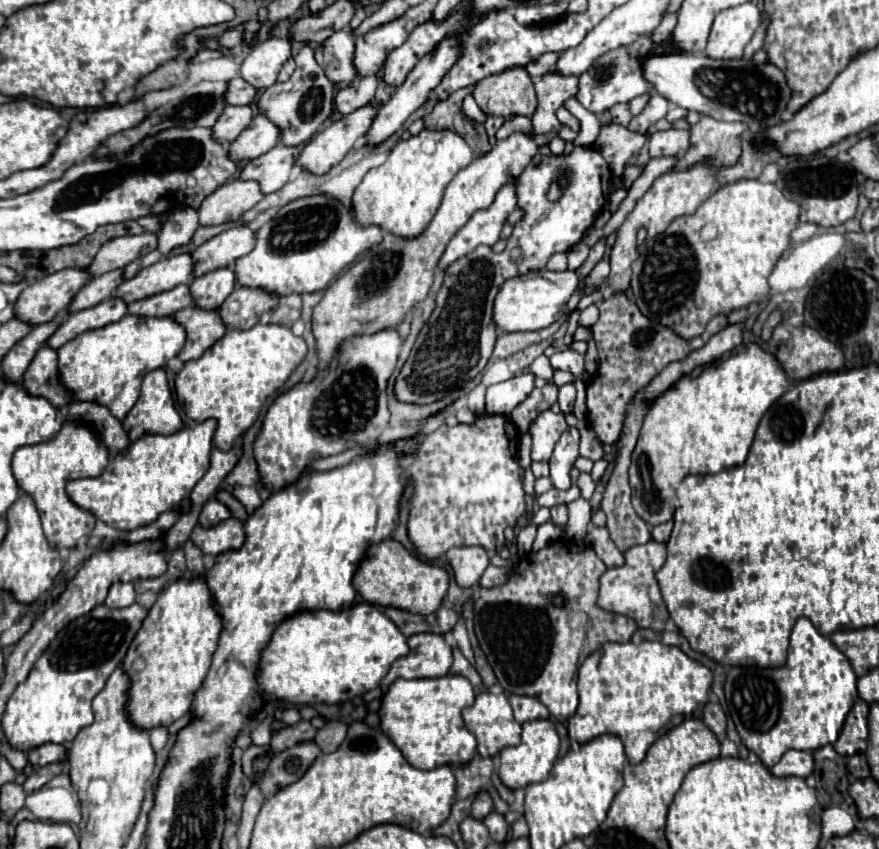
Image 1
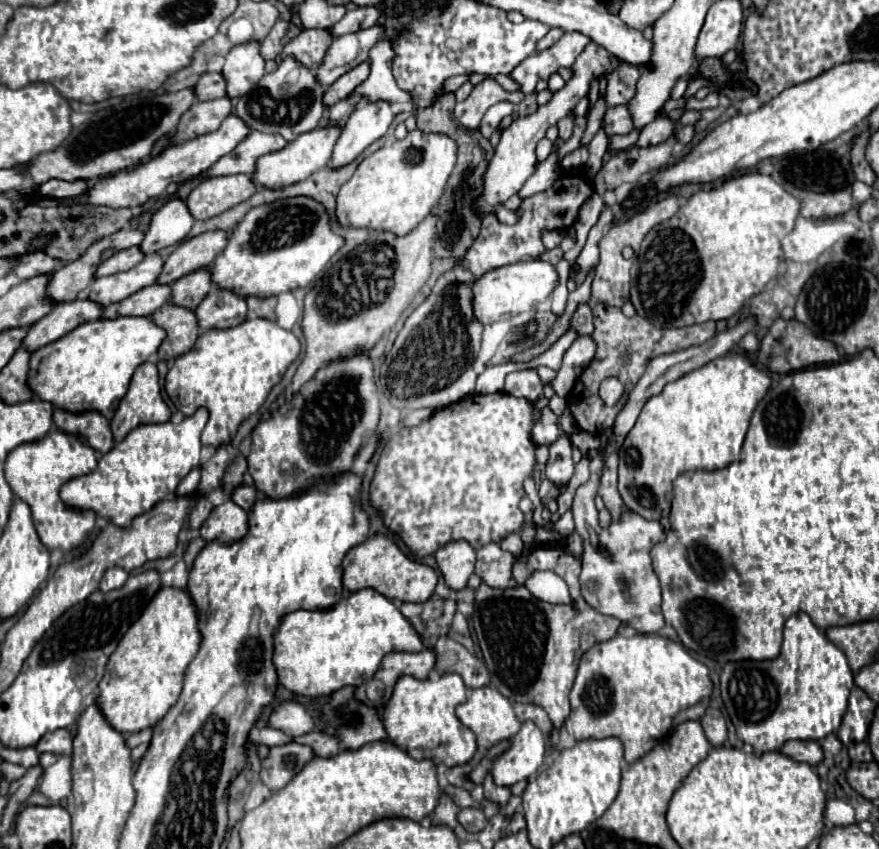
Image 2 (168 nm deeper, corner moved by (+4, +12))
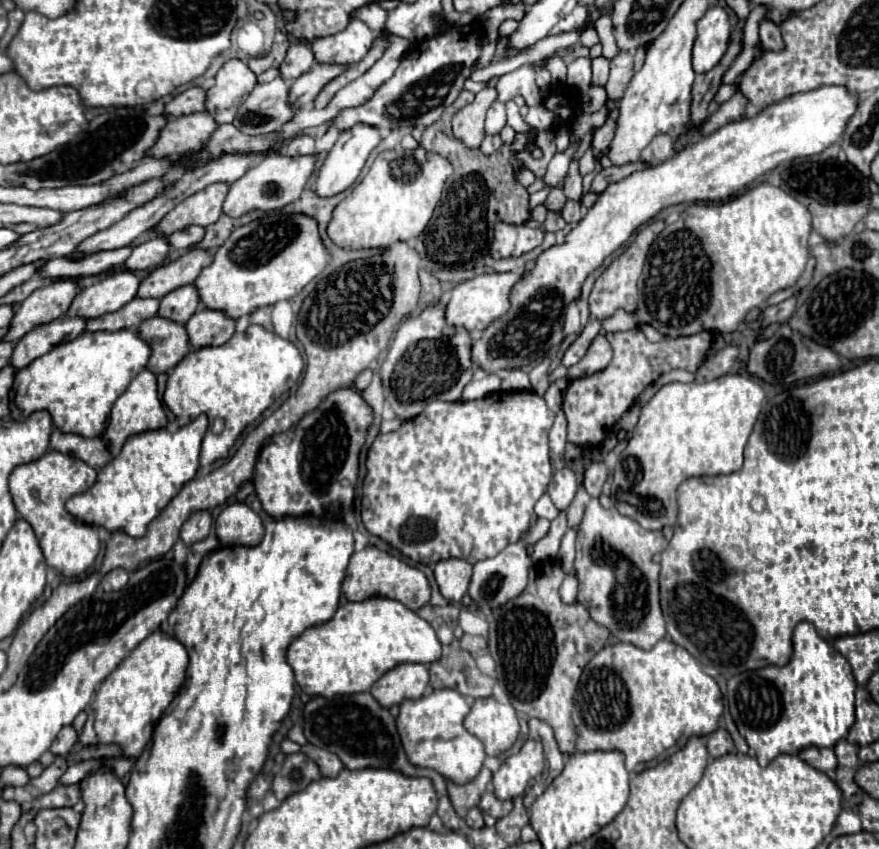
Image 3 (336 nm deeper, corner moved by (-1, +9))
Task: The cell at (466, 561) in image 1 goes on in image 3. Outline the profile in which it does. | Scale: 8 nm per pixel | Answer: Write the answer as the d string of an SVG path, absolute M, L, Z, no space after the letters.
M445 559L435 565L435 581L439 585L439 591L449 601L461 601L461 597L467 593L469 579L471 579L473 565L463 559Z

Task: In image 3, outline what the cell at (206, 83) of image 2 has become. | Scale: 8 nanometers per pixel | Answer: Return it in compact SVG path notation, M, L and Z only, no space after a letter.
M191 87L191 89L179 93L177 97L173 97L165 105L163 115L179 117L179 115L191 115L191 113L197 113L203 109L205 109L205 91L201 87Z

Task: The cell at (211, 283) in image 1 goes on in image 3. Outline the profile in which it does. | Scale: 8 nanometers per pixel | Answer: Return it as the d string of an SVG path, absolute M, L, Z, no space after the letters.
M185 285L171 291L169 295L161 299L157 315L185 325L189 317L197 311L197 307L199 307L199 295L197 295L195 285Z

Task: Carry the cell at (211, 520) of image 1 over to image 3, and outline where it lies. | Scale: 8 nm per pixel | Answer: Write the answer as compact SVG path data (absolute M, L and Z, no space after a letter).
M197 511L183 523L179 537L189 547L189 545L205 539L209 535L209 529L211 529L211 515L209 515L209 511Z

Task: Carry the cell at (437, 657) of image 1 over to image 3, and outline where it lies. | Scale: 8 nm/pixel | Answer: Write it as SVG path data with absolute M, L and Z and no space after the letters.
M403 663L401 667L395 667L393 671L387 671L373 687L371 695L379 701L381 707L389 709L391 705L399 705L405 699L419 699L425 695L425 689L429 685L429 671L425 665L413 665L413 663Z

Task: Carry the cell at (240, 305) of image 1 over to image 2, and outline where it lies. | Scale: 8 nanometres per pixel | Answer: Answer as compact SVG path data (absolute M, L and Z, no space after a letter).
M212 286L212 292L196 308L200 328L234 328L244 322L248 312L248 300L232 290Z

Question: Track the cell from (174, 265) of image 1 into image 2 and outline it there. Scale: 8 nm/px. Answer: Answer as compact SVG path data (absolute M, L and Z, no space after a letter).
M146 254L140 264L126 272L118 272L116 276L104 276L100 280L92 282L90 300L100 300L104 308L112 302L120 302L128 298L130 294L138 292L140 288L146 288L148 284L156 284L158 276L162 272L164 258L160 254Z

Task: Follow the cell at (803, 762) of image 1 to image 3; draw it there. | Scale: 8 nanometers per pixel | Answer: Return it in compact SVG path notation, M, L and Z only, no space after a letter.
M809 747L805 751L799 753L799 757L809 763L811 767L819 769L819 771L835 771L837 769L837 757L833 753L833 749L825 749L825 747Z

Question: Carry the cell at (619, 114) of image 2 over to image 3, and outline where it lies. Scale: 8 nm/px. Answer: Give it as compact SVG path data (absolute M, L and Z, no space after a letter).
M617 109L609 115L609 119L605 121L605 125L599 127L599 129L595 131L595 135L593 135L593 143L591 143L591 147L593 147L593 155L607 151L607 147L609 147L609 143L611 143L611 139L613 139L615 121L617 121Z

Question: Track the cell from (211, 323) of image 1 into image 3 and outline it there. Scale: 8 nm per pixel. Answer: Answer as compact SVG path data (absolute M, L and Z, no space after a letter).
M151 317L151 319L147 319L145 323L141 323L137 331L139 331L139 337L141 337L143 341L147 341L149 347L151 347L151 355L149 355L149 361L147 361L147 369L149 369L151 373L155 373L155 375L173 369L173 367L185 357L185 353L189 351L189 337L187 337L185 327L179 325L179 323L173 323L173 321L169 321L169 319Z

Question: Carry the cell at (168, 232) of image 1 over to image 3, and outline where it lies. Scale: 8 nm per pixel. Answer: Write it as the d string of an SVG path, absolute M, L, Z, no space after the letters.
M193 225L193 227L187 227L185 231L173 233L173 235L167 237L167 239L169 239L169 243L171 243L175 249L181 249L181 247L187 249L187 247L195 247L203 237L205 237L205 227Z

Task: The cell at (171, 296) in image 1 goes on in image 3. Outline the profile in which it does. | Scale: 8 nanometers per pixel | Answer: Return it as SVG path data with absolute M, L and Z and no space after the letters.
M133 299L127 305L123 305L119 311L107 313L97 319L85 321L85 331L119 331L119 329L137 329L141 321L155 317L159 309L159 299Z

